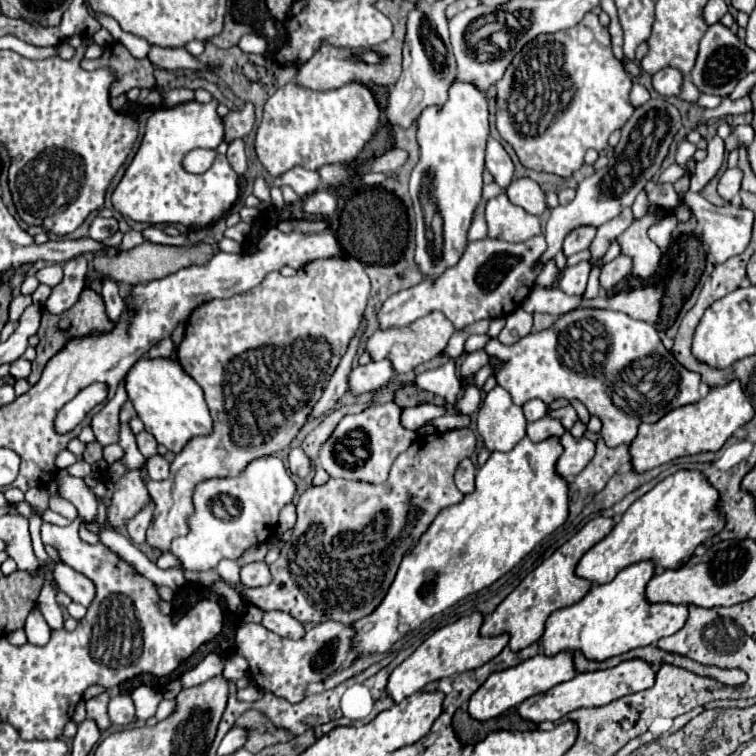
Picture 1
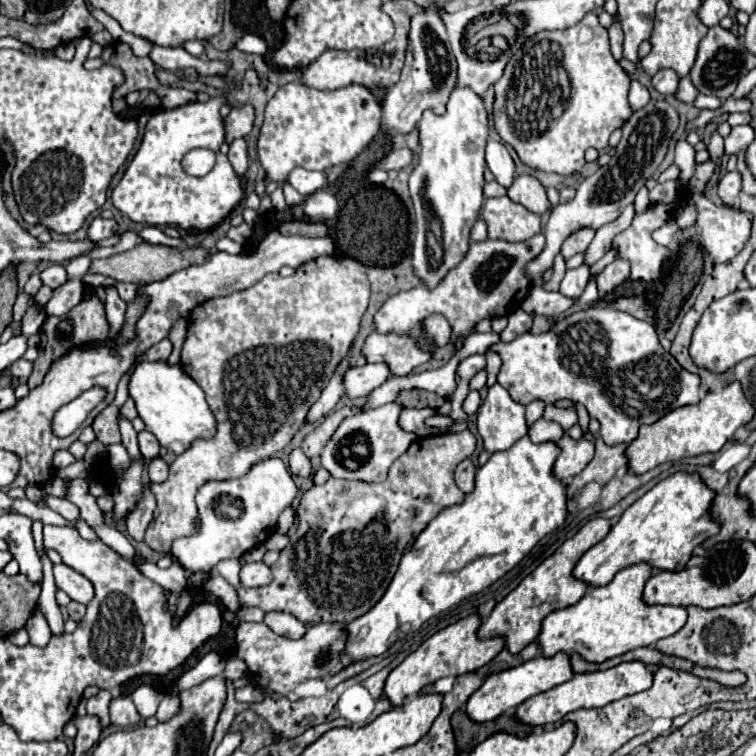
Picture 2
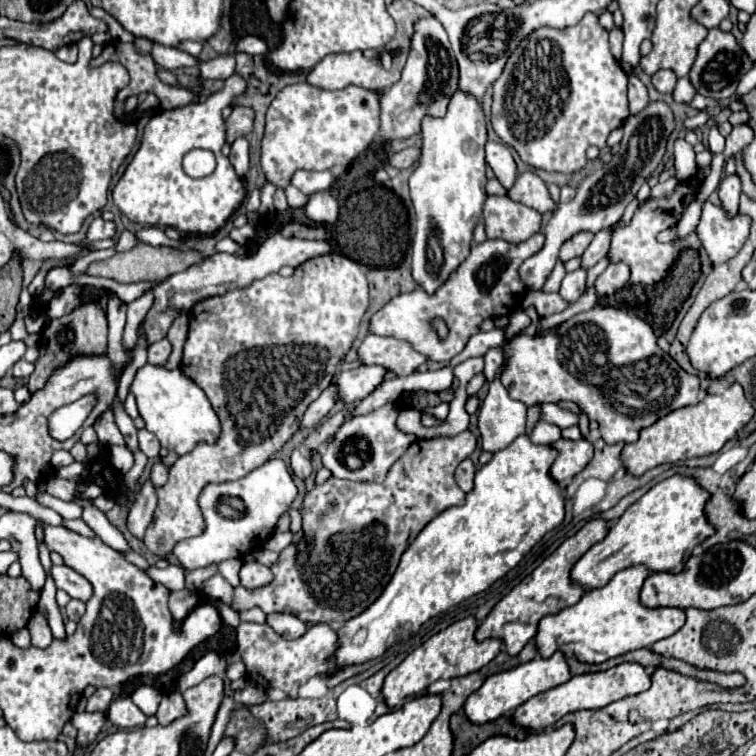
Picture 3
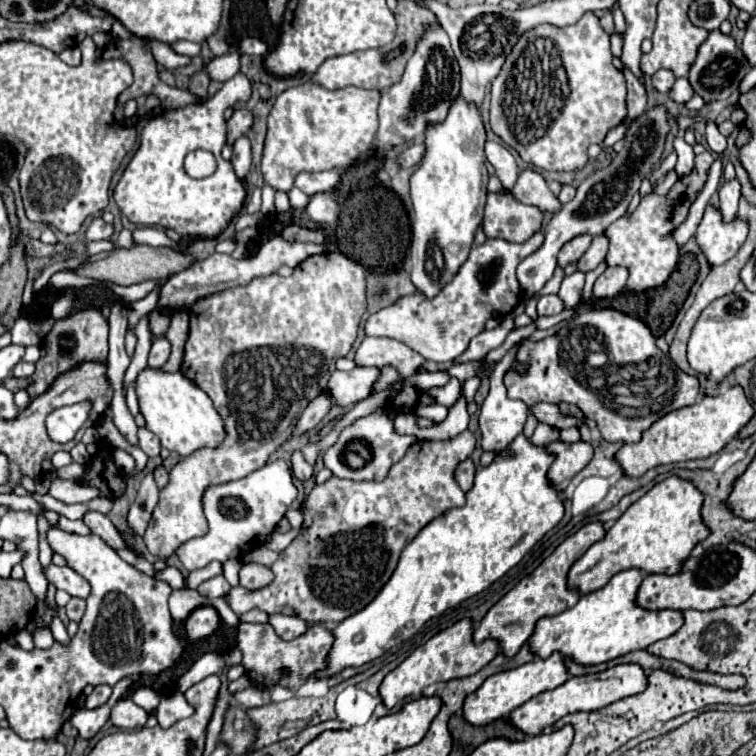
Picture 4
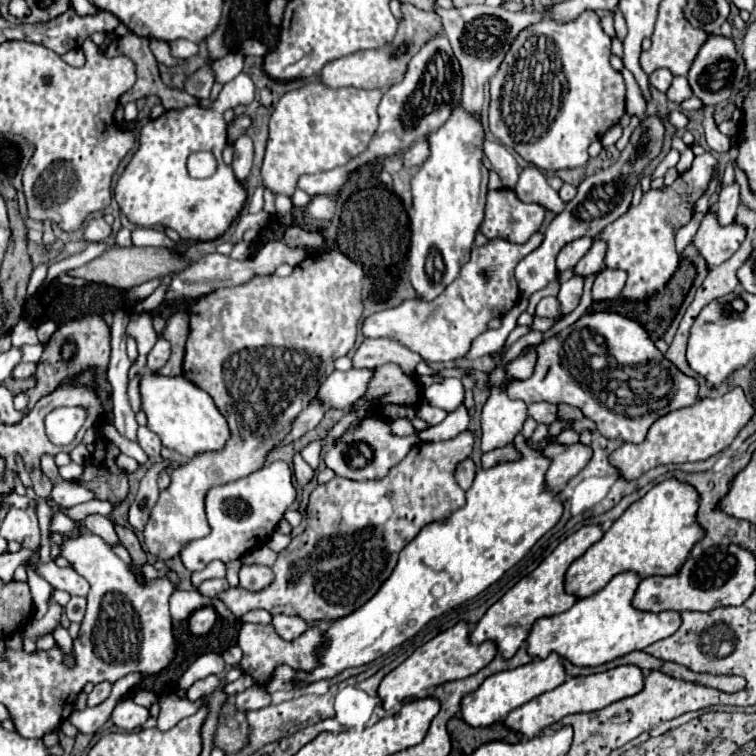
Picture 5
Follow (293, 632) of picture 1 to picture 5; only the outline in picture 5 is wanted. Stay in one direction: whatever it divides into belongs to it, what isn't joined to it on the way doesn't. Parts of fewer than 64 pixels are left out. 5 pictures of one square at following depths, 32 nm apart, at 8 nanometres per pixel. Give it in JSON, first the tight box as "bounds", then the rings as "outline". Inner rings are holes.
{"bounds":[272,614,308,640],"outline":[[[274,614],[272,626],[274,626],[276,634],[284,640],[294,640],[300,634],[304,634],[308,628],[308,624],[300,616],[286,616],[286,614]]]}

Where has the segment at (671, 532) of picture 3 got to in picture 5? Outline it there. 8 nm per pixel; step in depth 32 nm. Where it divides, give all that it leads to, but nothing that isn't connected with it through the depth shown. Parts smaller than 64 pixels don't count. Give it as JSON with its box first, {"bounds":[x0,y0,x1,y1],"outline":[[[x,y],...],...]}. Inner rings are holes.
{"bounds":[566,478,706,598],"outline":[[[676,478],[656,484],[604,532],[602,540],[572,562],[566,572],[566,590],[584,598],[602,590],[612,576],[626,570],[634,570],[640,576],[676,574],[692,546],[706,536],[704,528],[698,524],[698,506],[700,494],[690,484],[678,482]]]}

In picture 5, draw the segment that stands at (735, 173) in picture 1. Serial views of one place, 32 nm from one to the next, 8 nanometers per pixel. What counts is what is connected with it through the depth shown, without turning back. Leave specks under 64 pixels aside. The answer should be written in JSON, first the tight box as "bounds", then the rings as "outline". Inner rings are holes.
{"bounds":[716,182,740,224],"outline":[[[736,182],[730,186],[724,186],[720,190],[720,200],[718,200],[718,210],[716,210],[720,224],[734,222],[738,204],[740,204],[740,186]]]}

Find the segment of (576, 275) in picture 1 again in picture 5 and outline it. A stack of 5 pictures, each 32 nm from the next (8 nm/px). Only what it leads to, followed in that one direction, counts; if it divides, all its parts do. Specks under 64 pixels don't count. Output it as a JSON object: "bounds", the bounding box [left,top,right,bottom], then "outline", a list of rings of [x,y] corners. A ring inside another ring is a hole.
{"bounds":[558,276,584,314],"outline":[[[572,276],[570,280],[562,282],[560,292],[558,292],[558,300],[560,300],[560,314],[568,314],[572,312],[582,296],[582,286],[584,286],[584,276]]]}

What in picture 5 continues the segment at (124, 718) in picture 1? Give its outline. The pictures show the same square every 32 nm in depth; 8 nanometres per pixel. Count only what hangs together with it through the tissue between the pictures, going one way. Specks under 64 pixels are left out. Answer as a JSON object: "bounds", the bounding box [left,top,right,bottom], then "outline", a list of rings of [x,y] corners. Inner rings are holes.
{"bounds":[112,698,148,730],"outline":[[[124,698],[120,700],[120,704],[116,704],[114,712],[112,712],[112,722],[122,728],[122,730],[134,730],[140,728],[146,720],[148,720],[148,710],[134,704],[132,698]]]}

